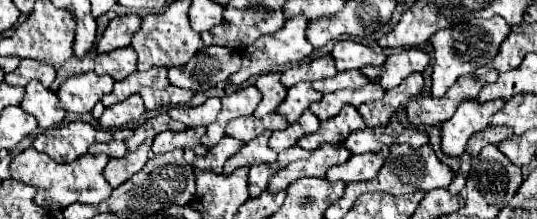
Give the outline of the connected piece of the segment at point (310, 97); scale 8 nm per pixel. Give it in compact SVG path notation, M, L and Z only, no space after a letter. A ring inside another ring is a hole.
M300 82L292 88L288 88L288 96L286 100L276 108L278 114L286 116L288 124L296 122L296 118L302 116L302 112L312 104L318 102L322 98L322 94L316 94L316 90L312 90L310 82Z

